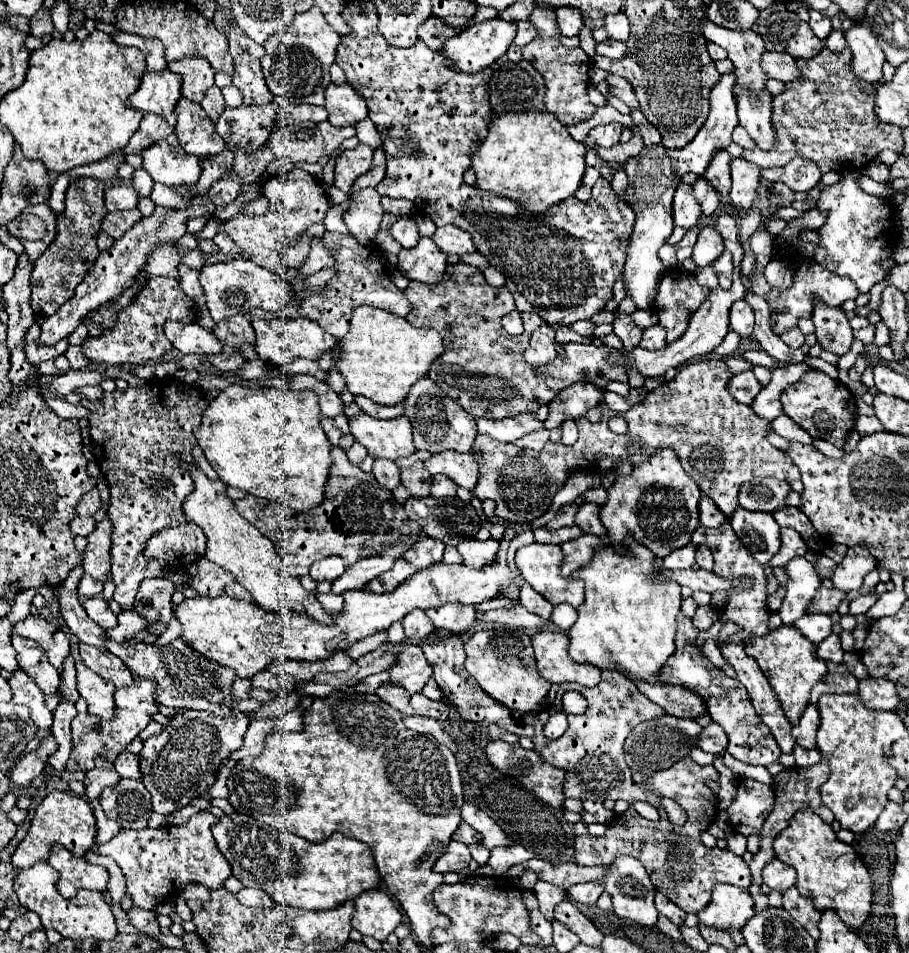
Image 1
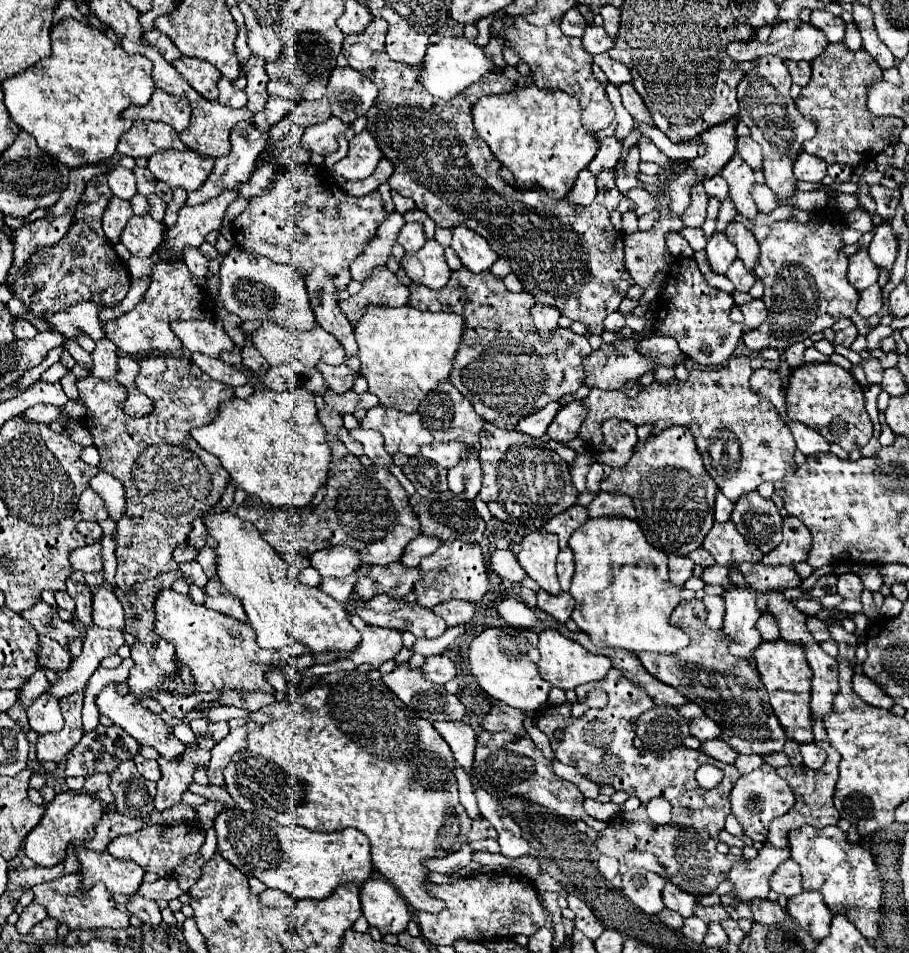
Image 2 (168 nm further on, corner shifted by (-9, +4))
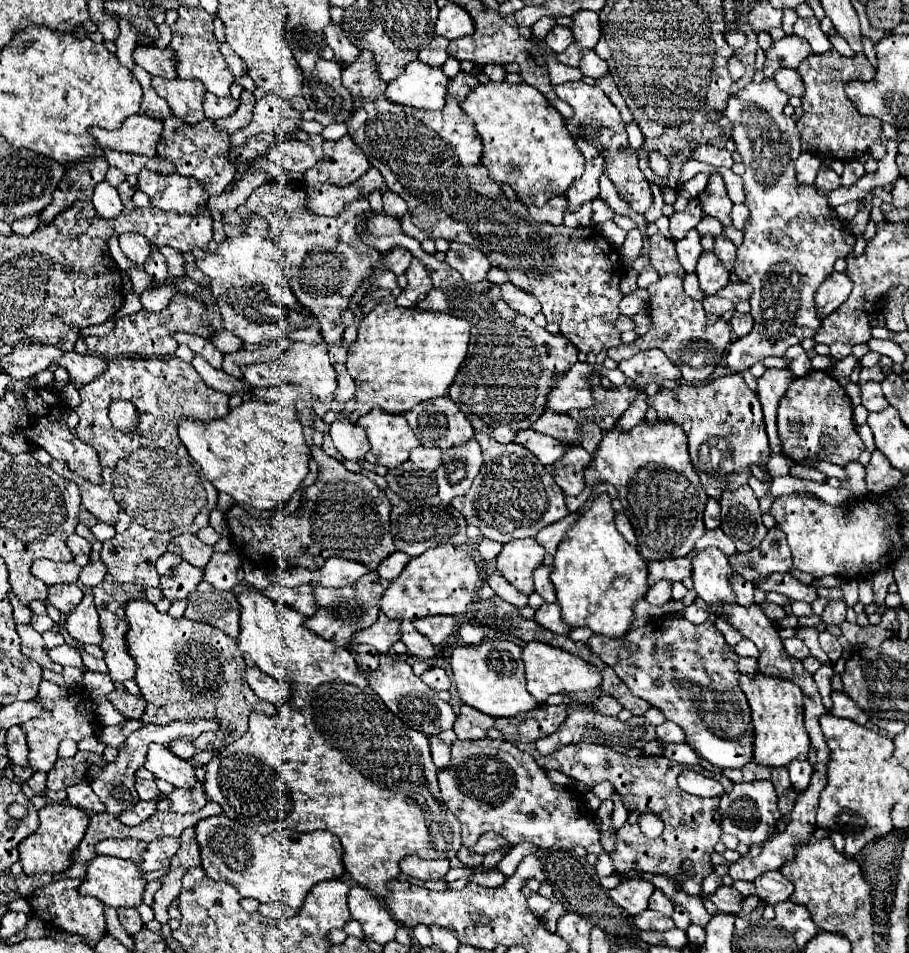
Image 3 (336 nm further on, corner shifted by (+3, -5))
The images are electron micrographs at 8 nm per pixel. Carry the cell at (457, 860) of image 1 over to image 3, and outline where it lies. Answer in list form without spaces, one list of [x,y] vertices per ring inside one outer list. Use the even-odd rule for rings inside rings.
[[[408,856],[400,862],[400,868],[404,874],[412,878],[442,880],[450,870],[450,862],[448,860],[422,860],[418,856]]]

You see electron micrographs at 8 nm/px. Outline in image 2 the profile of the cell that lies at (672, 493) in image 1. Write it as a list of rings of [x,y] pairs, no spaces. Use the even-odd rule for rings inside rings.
[[[670,427],[658,435],[650,435],[646,441],[638,441],[624,469],[612,471],[610,477],[600,483],[600,489],[632,497],[646,541],[664,553],[688,555],[702,547],[714,523],[712,509],[718,489],[704,469],[692,433],[684,427]]]

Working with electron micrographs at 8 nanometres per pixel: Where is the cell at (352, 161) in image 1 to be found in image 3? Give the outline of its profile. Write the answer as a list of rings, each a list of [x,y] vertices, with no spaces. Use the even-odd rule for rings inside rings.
[[[346,134],[340,140],[324,142],[324,158],[304,174],[304,182],[306,186],[316,186],[324,182],[346,186],[366,174],[368,168],[370,162],[366,154]]]

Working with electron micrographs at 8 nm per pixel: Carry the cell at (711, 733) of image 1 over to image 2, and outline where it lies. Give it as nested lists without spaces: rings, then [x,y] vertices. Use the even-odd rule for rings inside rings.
[[[696,717],[696,719],[690,719],[690,735],[696,737],[698,741],[718,739],[720,727],[710,717]]]

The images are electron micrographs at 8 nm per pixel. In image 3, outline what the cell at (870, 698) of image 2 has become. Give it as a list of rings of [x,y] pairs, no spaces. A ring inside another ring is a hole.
[[[832,692],[832,702],[834,702],[832,714],[840,716],[840,718],[850,718],[856,724],[868,722],[868,714],[860,706],[856,706],[856,702],[846,692]]]

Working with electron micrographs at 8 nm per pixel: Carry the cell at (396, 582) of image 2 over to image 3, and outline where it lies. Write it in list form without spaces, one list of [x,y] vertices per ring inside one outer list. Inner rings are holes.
[[[368,572],[362,578],[358,578],[354,584],[348,584],[344,588],[324,588],[324,586],[316,586],[316,600],[320,602],[320,610],[308,618],[306,626],[310,630],[314,630],[316,634],[320,634],[326,640],[336,642],[338,646],[346,646],[348,638],[362,628],[372,626],[372,622],[376,622],[378,614],[380,614],[380,600],[384,596],[384,592],[388,590],[390,580],[382,580],[378,576],[378,572]]]

